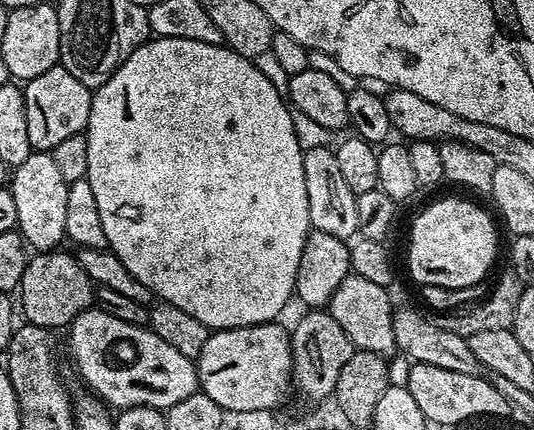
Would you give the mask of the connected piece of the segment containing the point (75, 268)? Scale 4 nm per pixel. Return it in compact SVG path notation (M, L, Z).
M42 251L37 255L31 256L28 267L24 271L24 279L20 286L22 293L22 305L20 301L20 313L27 322L32 325L39 325L41 329L57 331L58 328L69 326L70 322L75 321L84 310L91 308L96 301L96 286L91 281L90 276L78 265L77 256L70 257L63 251Z

